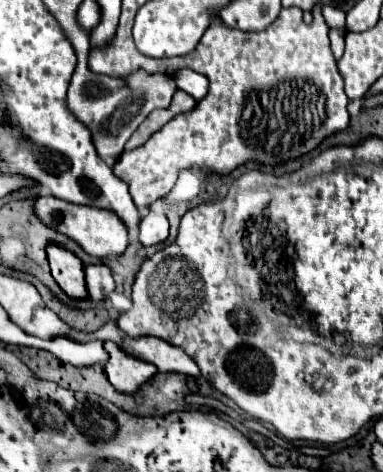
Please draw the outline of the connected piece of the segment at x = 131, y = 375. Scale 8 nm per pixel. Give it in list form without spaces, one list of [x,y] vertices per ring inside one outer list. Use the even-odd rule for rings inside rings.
[[[105,341],[105,349],[109,353],[109,361],[105,363],[109,383],[121,393],[137,391],[147,379],[157,373],[155,365],[125,353],[113,341]]]

